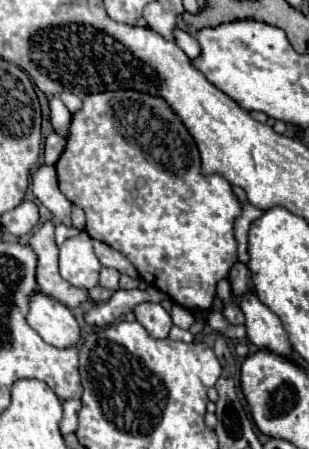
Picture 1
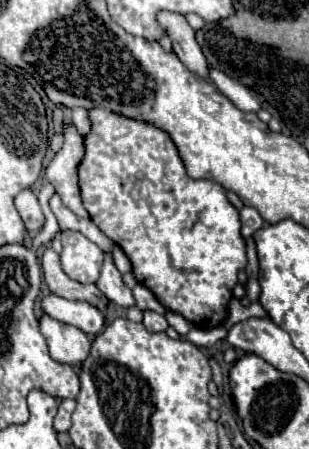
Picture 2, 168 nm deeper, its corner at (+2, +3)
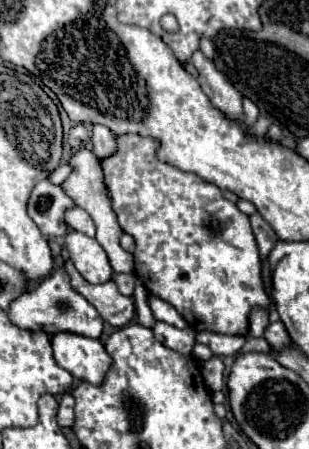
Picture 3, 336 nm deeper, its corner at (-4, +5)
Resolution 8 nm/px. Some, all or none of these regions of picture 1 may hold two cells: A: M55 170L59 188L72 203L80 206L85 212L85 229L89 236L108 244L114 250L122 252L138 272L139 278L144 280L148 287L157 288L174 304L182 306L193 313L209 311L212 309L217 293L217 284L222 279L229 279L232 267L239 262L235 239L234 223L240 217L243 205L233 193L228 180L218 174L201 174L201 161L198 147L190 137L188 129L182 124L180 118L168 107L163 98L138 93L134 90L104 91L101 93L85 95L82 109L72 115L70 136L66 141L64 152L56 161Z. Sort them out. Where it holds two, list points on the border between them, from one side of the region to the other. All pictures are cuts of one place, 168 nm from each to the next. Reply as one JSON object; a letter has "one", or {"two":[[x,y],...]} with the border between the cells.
{"A":"one"}

